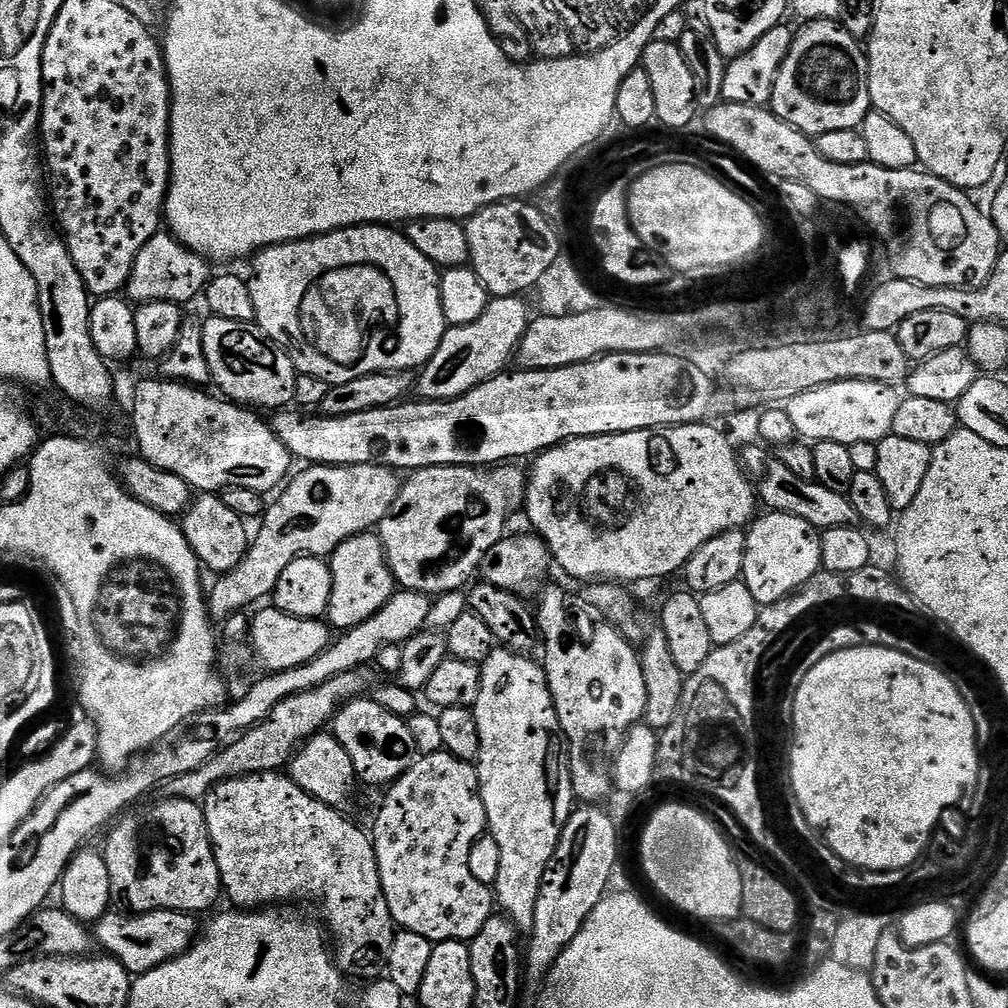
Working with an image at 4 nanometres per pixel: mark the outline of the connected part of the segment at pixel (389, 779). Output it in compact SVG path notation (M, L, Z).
M371 698L351 700L341 706L330 721L330 731L338 742L342 742L342 750L350 754L350 762L363 783L365 780L381 786L393 784L414 763L416 747L407 719L390 714L390 710L382 710L382 706Z

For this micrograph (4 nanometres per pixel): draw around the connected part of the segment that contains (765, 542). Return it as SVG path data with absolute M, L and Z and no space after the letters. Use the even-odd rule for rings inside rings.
M769 511L768 516L753 519L746 532L746 558L744 559L744 575L742 577L744 584L754 594L756 603L761 606L776 604L779 600L785 600L786 597L794 592L799 592L814 574L821 571L820 563L820 532L810 522L802 518L794 518L794 514L785 512Z

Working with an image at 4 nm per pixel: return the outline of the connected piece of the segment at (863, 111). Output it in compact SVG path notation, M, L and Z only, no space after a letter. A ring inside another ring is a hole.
M809 20L795 29L792 45L786 54L774 82L770 110L782 122L794 126L807 136L818 137L823 132L856 130L872 108L868 89L868 58L861 41L856 40L834 20Z

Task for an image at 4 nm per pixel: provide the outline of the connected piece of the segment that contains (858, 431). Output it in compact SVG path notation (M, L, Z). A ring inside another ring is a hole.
M838 380L826 382L806 390L791 393L786 409L794 424L797 437L808 442L870 442L877 445L892 431L894 413L901 397L891 384L877 380ZM805 436L805 437L804 437Z

